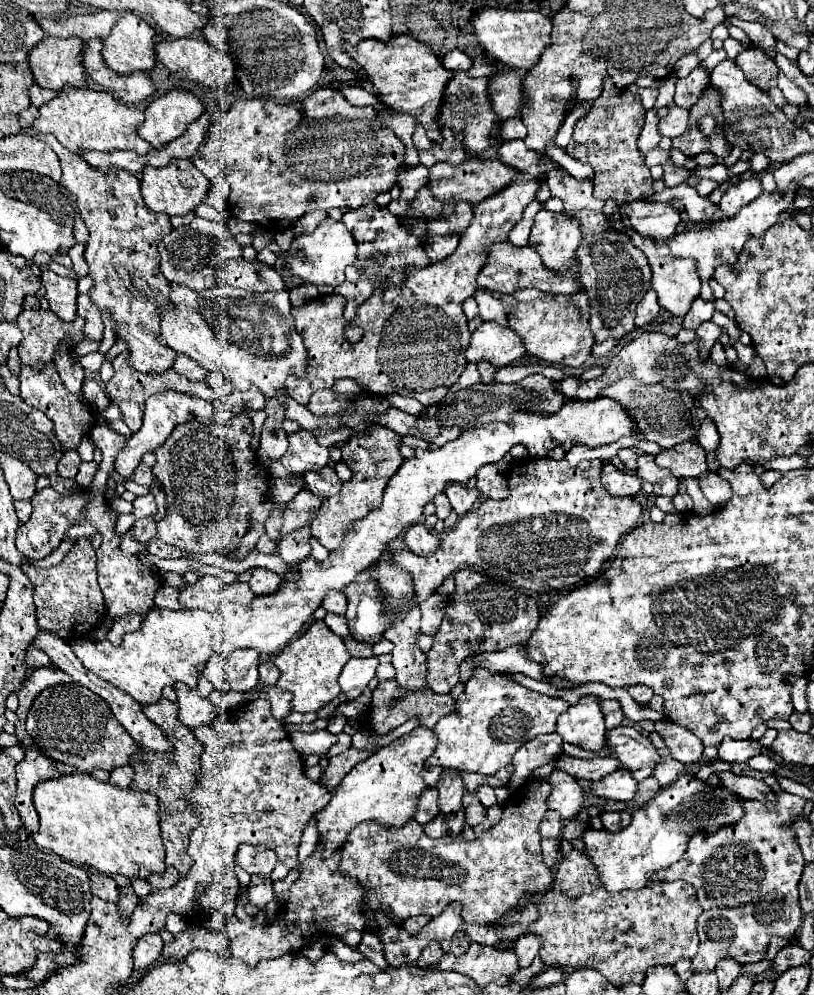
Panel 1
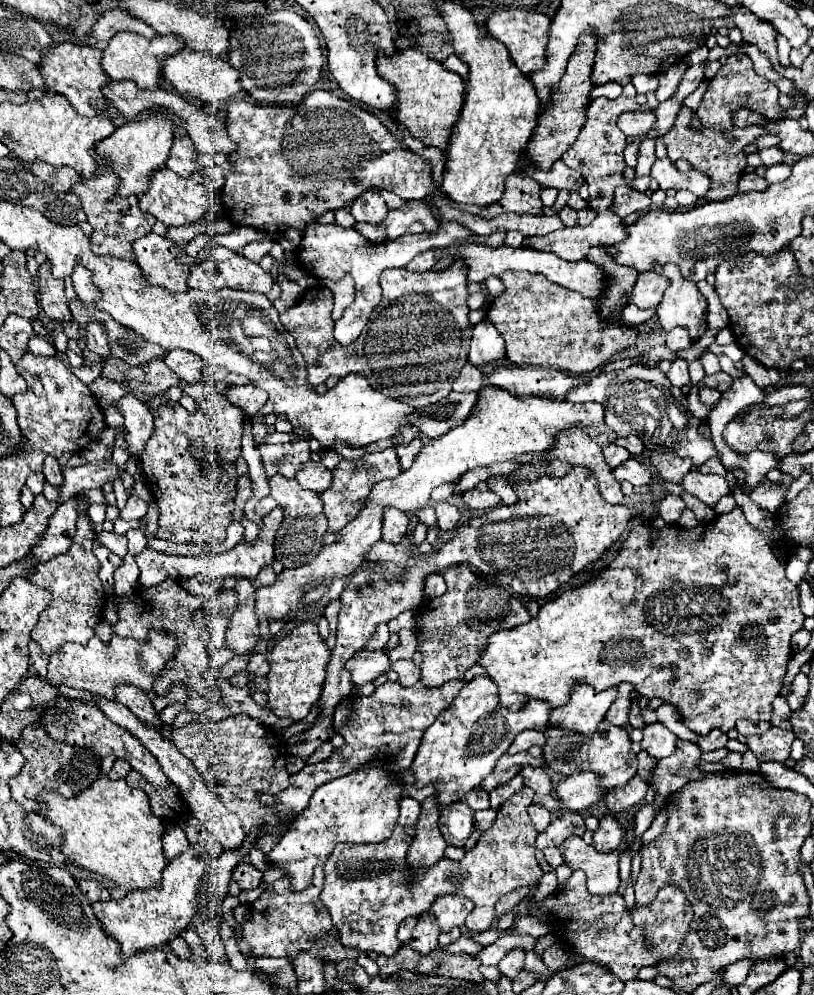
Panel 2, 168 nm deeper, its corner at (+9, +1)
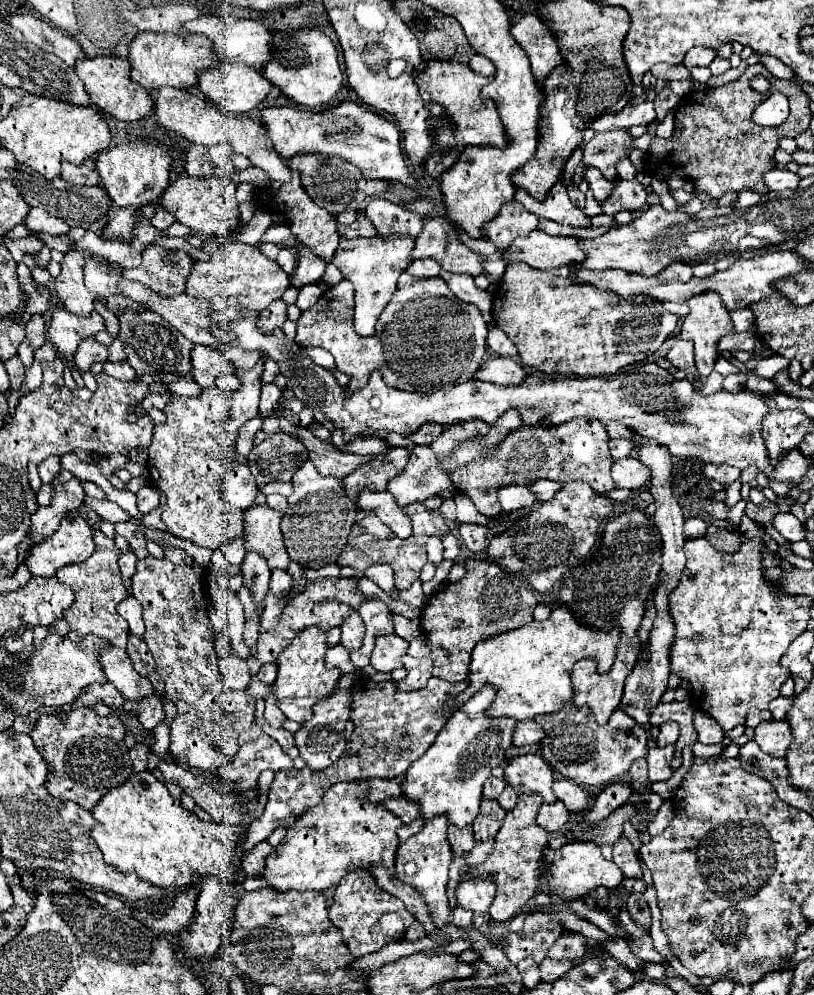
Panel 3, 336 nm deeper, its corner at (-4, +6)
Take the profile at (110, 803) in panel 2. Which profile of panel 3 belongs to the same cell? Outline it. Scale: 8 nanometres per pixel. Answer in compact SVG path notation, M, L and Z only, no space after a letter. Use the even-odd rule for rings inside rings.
M149 770L139 772L129 778L129 782L107 792L101 802L91 810L95 818L93 840L103 852L105 862L119 868L121 872L135 872L139 878L159 886L159 888L185 888L191 886L197 878L203 876L219 876L235 866L237 846L243 842L247 834L247 822L229 826L219 822L203 822L191 810L181 806L181 800L169 796L169 790L163 782L159 782Z

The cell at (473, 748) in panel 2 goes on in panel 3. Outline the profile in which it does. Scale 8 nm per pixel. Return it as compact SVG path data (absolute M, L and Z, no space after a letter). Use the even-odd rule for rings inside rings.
M485 686L485 690L479 690L465 706L455 710L429 750L409 766L401 790L405 798L421 806L423 820L445 814L449 824L465 828L477 818L483 782L491 776L491 768L499 766L505 758L505 750L513 744L511 736L517 724L513 718L485 718L493 692L491 686Z

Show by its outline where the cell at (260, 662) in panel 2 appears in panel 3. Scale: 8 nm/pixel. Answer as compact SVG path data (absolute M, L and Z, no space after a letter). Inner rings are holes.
M265 664L265 666L261 666L261 668L259 668L259 674L257 674L257 678L259 678L263 684L267 684L267 686L271 686L271 684L275 682L275 676L277 676L277 666L275 666L275 664Z

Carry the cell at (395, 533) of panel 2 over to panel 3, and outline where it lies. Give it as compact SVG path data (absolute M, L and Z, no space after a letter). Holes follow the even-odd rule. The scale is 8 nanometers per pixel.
M361 490L357 496L357 506L359 510L365 512L375 512L377 518L391 530L395 532L399 538L409 538L411 534L411 526L409 526L409 518L405 518L403 510L395 504L391 492L383 490L383 492L371 492L371 490Z

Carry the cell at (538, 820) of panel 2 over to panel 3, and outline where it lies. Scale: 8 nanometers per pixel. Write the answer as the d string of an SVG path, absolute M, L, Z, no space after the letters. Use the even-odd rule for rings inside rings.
M553 802L553 804L541 804L539 814L537 814L537 824L545 828L547 832L557 832L569 822L569 812L565 812L563 802Z

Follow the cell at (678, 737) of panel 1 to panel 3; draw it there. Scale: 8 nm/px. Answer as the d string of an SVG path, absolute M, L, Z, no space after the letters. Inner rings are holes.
M665 722L659 726L661 734L657 738L657 746L667 746L667 744L675 744L679 738L679 724L677 722Z

